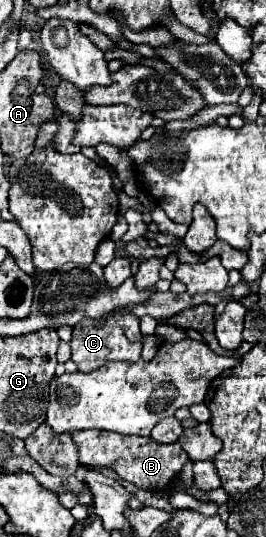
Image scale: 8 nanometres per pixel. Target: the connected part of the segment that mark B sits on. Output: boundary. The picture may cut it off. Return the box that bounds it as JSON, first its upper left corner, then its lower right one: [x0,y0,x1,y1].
[73,430,189,492]

